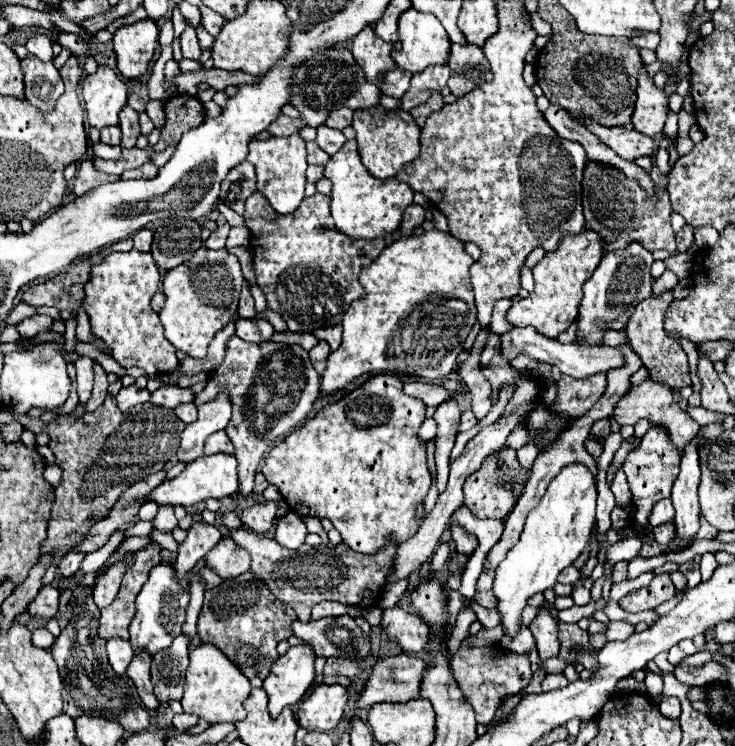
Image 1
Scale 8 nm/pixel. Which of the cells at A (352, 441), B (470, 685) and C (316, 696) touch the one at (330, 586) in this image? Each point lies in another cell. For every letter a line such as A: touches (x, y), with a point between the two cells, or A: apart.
A: touches (369, 553)
B: apart
C: apart

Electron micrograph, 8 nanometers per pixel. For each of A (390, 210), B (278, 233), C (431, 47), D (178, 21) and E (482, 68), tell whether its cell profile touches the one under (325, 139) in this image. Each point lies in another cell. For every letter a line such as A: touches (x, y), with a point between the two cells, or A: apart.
A: touches (340, 148)
B: apart
C: apart
D: apart
E: apart

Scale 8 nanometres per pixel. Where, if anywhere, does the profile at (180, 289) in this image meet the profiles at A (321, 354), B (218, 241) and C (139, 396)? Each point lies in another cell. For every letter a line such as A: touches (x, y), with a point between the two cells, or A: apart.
A: apart
B: touches (213, 249)
C: apart

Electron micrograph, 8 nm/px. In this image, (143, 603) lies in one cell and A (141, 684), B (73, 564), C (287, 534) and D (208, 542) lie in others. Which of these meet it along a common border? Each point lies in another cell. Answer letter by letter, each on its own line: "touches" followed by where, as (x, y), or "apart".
A: touches (145, 650)
B: apart
C: apart
D: touches (186, 572)

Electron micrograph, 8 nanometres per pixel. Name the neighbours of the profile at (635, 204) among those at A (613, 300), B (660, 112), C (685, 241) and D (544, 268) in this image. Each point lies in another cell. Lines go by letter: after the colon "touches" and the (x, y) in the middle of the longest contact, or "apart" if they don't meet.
A: touches (628, 244)
B: apart
C: touches (675, 242)
D: touches (599, 234)

